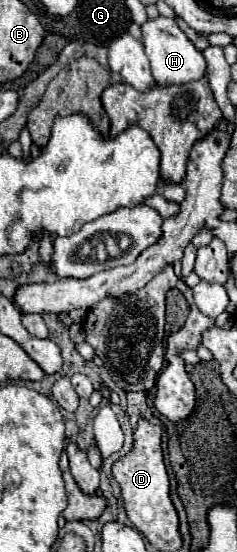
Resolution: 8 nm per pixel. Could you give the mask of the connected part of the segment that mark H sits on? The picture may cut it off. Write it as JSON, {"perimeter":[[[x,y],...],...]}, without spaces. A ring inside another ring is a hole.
{"perimeter":[[[167,16],[149,18],[145,24],[141,24],[141,34],[143,34],[145,54],[151,62],[151,72],[153,72],[153,78],[157,84],[161,84],[161,86],[183,84],[183,82],[199,80],[203,76],[205,66],[207,66],[203,54],[199,50],[195,50],[191,40],[185,36],[183,30],[179,30],[179,26],[173,18],[167,18]]]}

